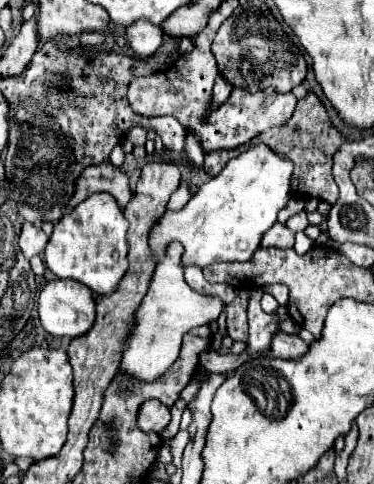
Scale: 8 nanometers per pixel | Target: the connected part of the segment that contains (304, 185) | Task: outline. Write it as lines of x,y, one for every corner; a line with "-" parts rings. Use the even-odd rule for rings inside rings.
309,91
311,97
299,99
295,107
295,117
287,121
287,125
279,131
265,131
253,139
253,145
263,143
269,149
273,149
277,155
289,159
293,163
293,177
291,177
291,195
293,197
317,197
323,201
329,201
331,205
339,199
337,183
331,175
331,157
333,153
347,141
347,137
331,123
325,107
321,105
321,99
-
313,105
313,107
311,107
-
299,115
309,115
309,125
303,125
299,121

